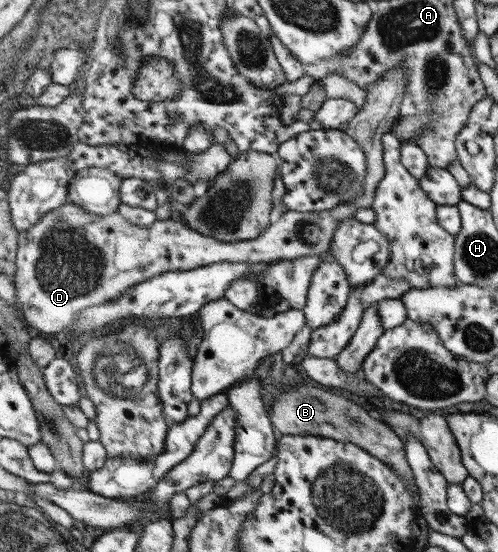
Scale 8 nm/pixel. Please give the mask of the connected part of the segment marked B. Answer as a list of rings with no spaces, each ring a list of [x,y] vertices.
[[[310,379],[298,386],[286,388],[273,404],[271,420],[282,435],[320,435],[336,441],[355,443],[362,449],[381,459],[394,473],[397,473],[407,489],[415,489],[413,475],[405,458],[403,441],[372,411],[366,411],[353,403],[348,394],[332,394],[326,387]]]

